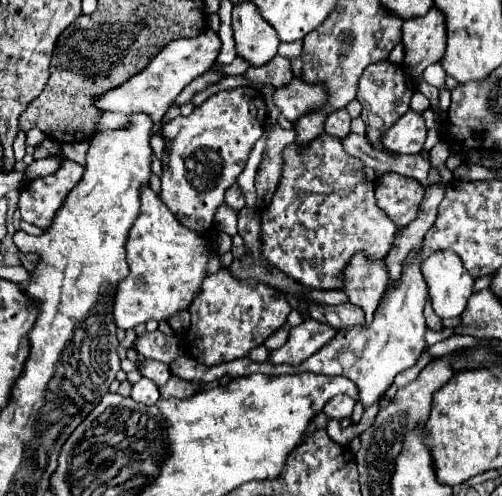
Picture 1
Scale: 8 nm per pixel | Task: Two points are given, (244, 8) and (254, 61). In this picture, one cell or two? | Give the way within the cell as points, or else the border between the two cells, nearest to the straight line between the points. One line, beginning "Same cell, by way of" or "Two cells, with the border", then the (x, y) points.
Same cell, by way of (259, 56)

